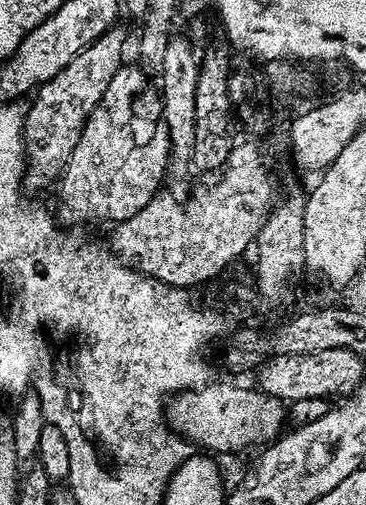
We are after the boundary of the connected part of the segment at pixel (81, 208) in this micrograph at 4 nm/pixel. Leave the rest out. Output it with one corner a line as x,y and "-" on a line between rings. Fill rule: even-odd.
123,66
108,82
108,90
104,90
104,98
92,110
86,119
84,130
80,134
80,142
76,142
76,150
62,167
58,184
58,196
62,199
62,212
70,220
90,220
93,216
106,216
109,212
129,214
138,212
163,187
162,179
167,179
170,167
170,135
165,123
141,121
133,116
133,100
147,87
147,73
141,67

